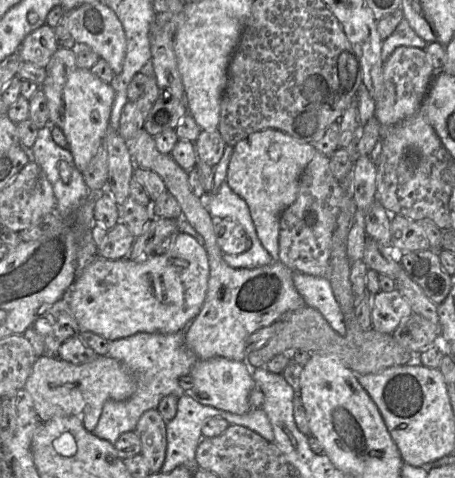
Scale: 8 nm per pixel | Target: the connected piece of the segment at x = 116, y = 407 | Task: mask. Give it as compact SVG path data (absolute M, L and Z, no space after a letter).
M184 332L136 333L109 342L107 355L118 360L128 369L135 380L136 390L126 400L105 402L97 426L92 432L95 436L114 444L121 434L135 431L140 417L148 410L157 409L163 397L174 395L180 398L186 394L186 391L179 385L179 379L189 375L199 359L187 348Z

